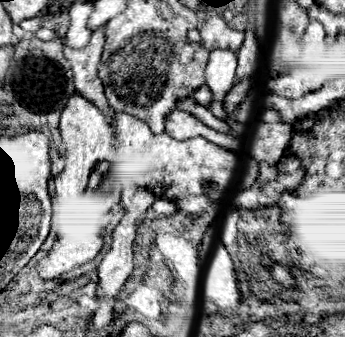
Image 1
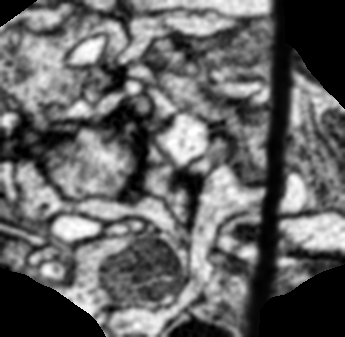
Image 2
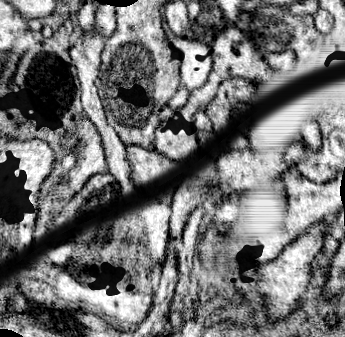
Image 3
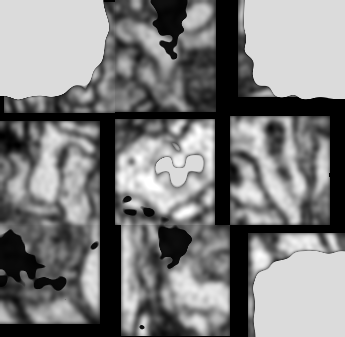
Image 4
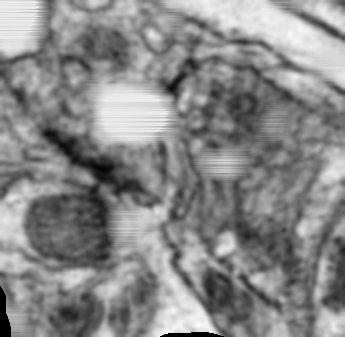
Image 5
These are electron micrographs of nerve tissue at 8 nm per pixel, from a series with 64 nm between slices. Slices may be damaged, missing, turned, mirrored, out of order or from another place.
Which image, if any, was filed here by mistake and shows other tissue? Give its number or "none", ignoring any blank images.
none

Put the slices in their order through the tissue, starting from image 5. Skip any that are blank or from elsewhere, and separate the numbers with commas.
5, 2, 3, 1, 4

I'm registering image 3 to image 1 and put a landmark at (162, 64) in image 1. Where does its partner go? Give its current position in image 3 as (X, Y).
(144, 80)

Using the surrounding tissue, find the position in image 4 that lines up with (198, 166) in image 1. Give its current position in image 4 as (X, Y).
(145, 168)

